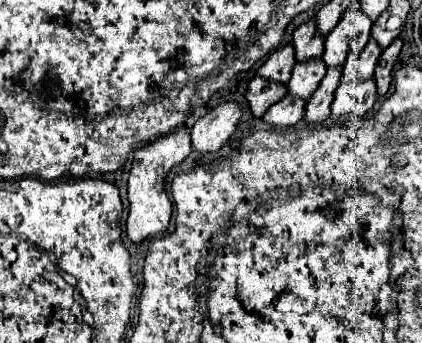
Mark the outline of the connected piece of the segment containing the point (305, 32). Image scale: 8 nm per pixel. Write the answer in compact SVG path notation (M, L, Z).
M314 18L296 28L292 44L294 44L294 50L296 50L296 60L298 62L322 56L322 52L324 52L324 34L320 34Z

